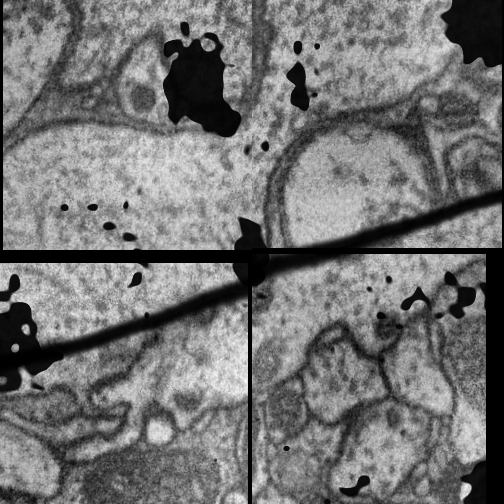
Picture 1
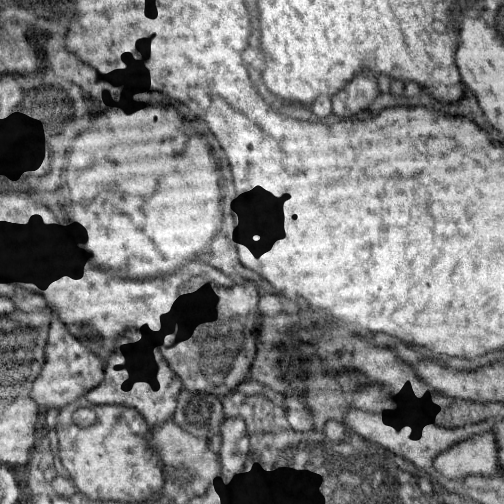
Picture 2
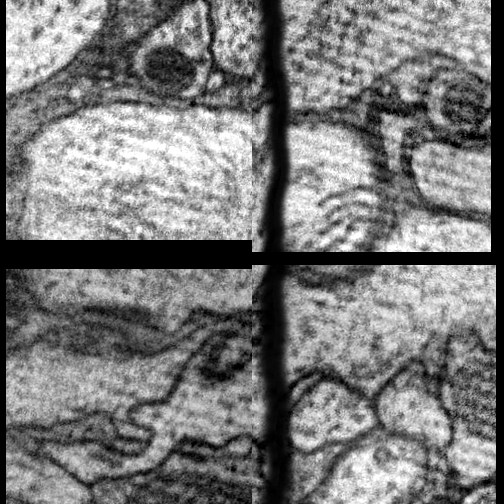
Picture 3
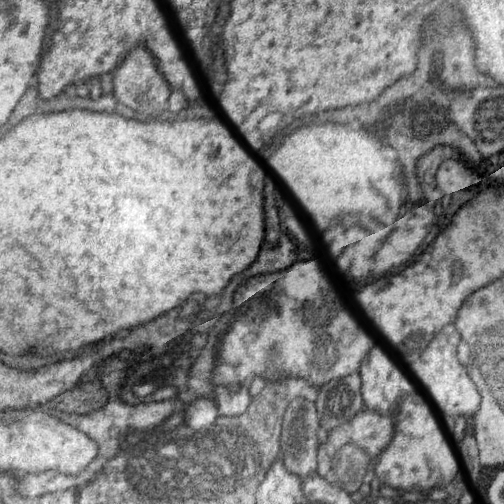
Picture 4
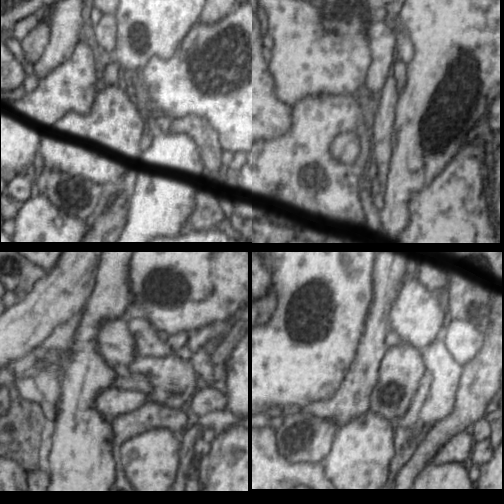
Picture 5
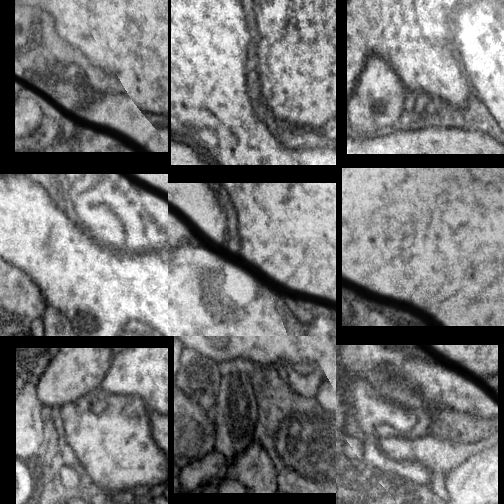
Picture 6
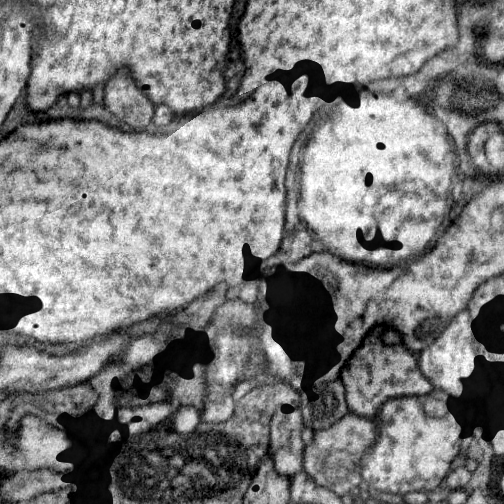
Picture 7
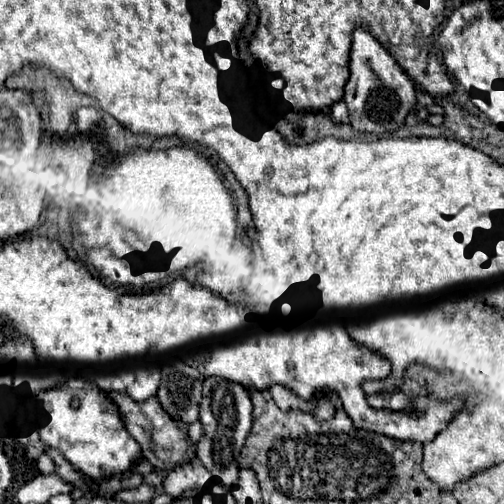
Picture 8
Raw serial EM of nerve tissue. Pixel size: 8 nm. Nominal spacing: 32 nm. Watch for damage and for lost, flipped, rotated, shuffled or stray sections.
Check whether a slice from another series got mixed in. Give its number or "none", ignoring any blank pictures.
5

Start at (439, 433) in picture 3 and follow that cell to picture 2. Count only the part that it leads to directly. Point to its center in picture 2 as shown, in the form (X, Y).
(71, 372)

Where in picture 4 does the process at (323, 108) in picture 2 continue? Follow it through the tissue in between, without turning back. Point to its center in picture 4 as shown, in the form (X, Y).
(178, 101)

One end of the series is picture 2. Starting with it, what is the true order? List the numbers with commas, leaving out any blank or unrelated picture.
2, 7, 4, 6, 1, 8, 3

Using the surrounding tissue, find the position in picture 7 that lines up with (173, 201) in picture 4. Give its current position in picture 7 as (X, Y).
(199, 187)

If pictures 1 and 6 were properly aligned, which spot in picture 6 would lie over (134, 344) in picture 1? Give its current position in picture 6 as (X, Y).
(373, 366)

